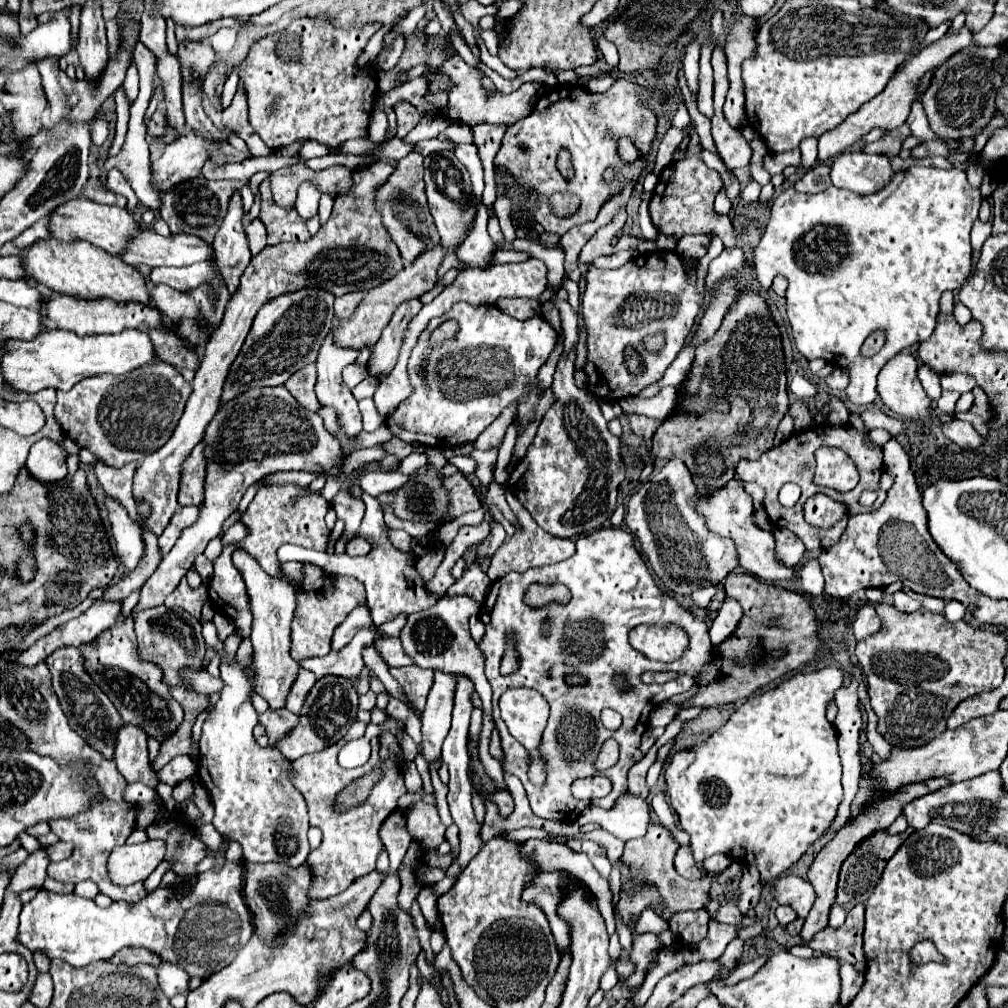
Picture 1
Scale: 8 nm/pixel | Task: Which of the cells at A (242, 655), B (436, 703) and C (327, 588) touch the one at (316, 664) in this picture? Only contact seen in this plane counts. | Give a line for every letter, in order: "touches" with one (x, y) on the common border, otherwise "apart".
A: apart
B: apart
C: touches (315, 656)

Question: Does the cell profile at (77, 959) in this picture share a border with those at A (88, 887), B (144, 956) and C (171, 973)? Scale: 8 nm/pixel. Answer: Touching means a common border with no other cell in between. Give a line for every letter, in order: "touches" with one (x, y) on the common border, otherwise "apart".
A: touches (82, 895)
B: touches (137, 947)
C: touches (179, 966)

